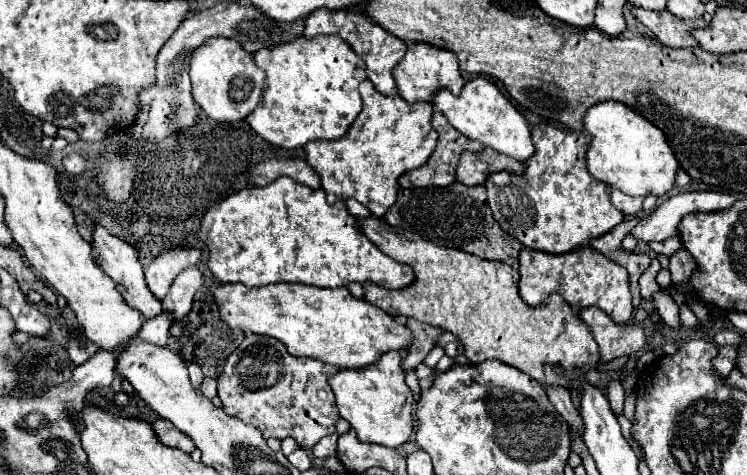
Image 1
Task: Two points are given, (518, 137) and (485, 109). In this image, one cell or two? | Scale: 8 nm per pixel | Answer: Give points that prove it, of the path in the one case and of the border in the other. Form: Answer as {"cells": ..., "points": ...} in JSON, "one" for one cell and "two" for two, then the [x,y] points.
{"cells":"one","points":[[520,132],[497,124]]}

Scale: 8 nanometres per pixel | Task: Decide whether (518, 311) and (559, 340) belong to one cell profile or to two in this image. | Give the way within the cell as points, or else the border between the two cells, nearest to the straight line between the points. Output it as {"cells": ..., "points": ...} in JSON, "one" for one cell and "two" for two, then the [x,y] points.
{"cells":"one","points":[[544,349],[559,341]]}

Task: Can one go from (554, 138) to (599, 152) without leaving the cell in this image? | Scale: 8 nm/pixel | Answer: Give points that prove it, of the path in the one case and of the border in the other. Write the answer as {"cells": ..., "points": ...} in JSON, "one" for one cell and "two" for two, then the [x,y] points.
{"cells":"two","points":[[584,130],[592,136],[592,144],[589,146],[588,153],[586,153],[588,171],[598,181],[607,183],[613,190]]}

